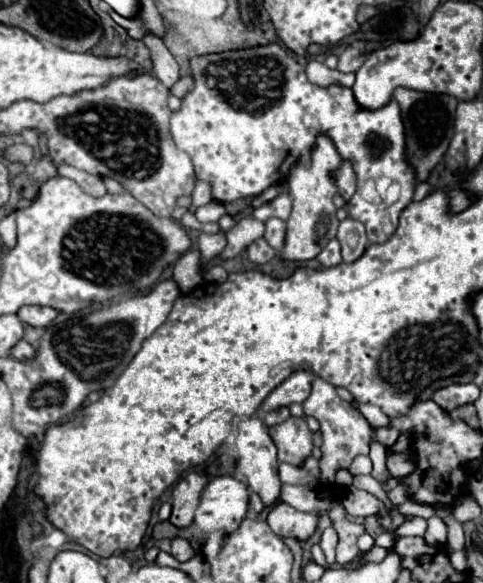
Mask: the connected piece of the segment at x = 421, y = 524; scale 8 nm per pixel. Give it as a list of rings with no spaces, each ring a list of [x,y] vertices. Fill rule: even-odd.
[[[414,517],[412,521],[406,521],[400,527],[396,527],[396,533],[400,537],[404,537],[404,535],[412,535],[412,537],[420,535],[422,537],[424,531],[426,531],[426,519],[422,519],[422,517]]]

